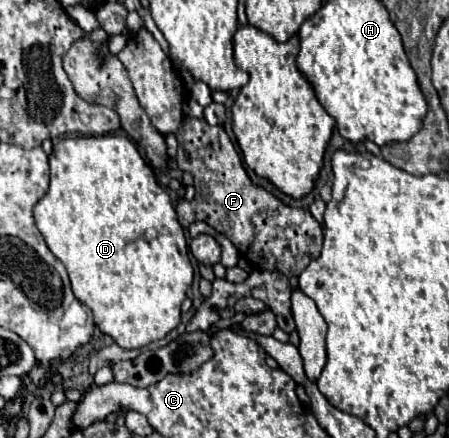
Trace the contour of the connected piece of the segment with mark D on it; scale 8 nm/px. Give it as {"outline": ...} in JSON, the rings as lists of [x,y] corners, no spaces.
{"outline":[[[103,135],[103,137],[67,137],[61,139],[53,145],[53,153],[49,155],[49,165],[51,165],[51,181],[49,181],[49,189],[45,191],[45,195],[35,203],[33,207],[33,217],[37,223],[37,229],[41,231],[47,247],[53,251],[53,255],[57,259],[63,261],[63,265],[67,267],[69,279],[71,279],[71,287],[75,297],[87,305],[93,311],[93,319],[95,325],[105,333],[111,335],[115,339],[117,345],[121,345],[123,349],[139,349],[145,347],[151,341],[157,341],[161,337],[165,337],[171,329],[175,329],[181,321],[181,303],[187,295],[187,289],[191,287],[194,277],[194,270],[187,255],[187,241],[185,241],[185,233],[183,227],[177,221],[177,213],[171,205],[169,195],[159,187],[159,183],[155,181],[153,169],[151,165],[141,157],[139,149],[135,147],[135,143],[125,137],[125,135]]]}

